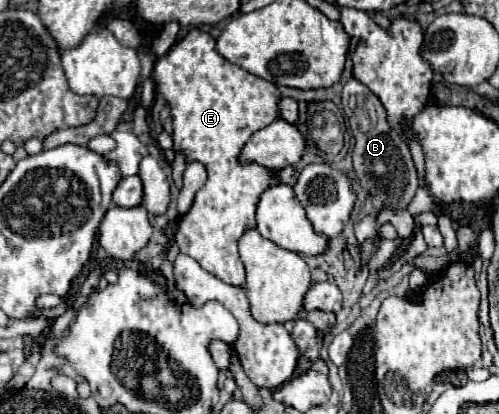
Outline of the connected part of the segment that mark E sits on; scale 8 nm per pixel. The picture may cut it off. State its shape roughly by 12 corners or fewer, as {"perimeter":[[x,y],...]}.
{"perimeter":[[192,28],[152,78],[174,152],[208,172],[180,252],[244,286],[238,240],[278,172],[240,162],[276,84]]}

